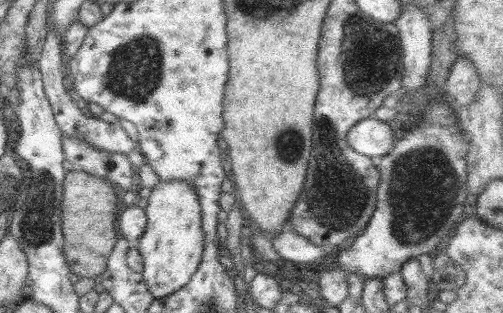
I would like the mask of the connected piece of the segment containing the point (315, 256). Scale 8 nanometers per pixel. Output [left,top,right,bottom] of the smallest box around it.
[271,229,329,266]

